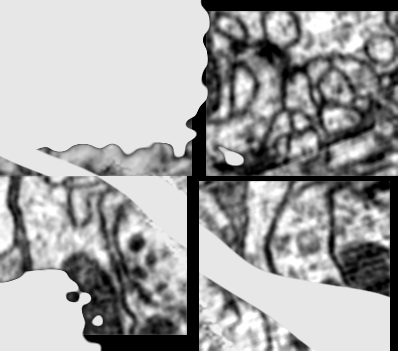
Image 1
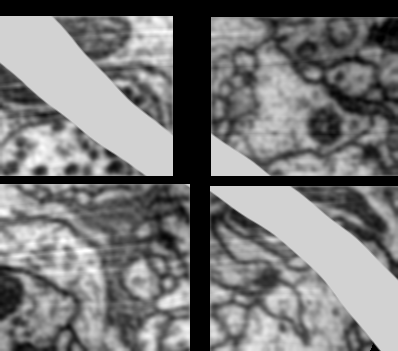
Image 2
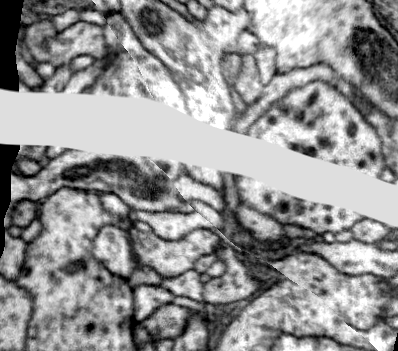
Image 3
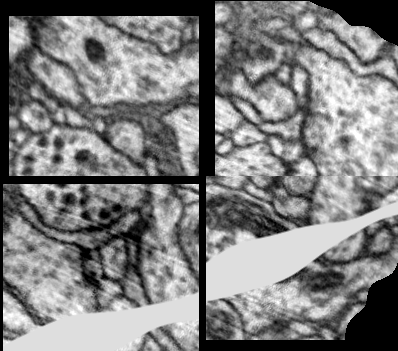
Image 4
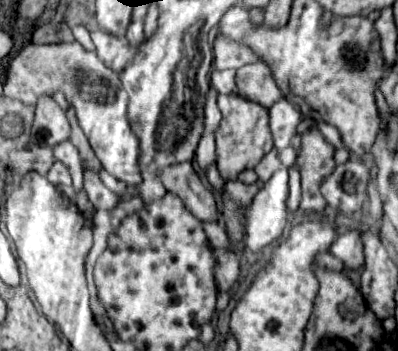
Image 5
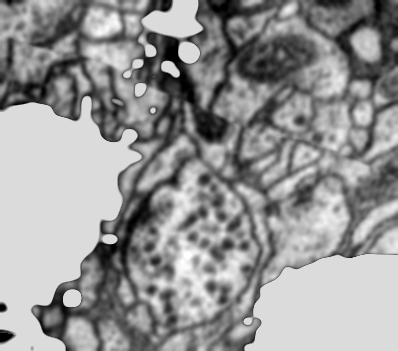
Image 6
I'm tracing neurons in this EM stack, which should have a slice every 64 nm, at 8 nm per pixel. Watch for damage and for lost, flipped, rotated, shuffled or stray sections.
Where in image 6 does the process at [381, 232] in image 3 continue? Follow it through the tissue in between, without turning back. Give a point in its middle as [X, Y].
[139, 319]

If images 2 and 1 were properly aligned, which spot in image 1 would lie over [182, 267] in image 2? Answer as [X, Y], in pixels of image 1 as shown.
[278, 118]

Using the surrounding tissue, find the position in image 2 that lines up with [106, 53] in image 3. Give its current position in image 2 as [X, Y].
[387, 170]

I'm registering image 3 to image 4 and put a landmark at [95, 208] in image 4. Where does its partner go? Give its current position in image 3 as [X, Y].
[278, 117]

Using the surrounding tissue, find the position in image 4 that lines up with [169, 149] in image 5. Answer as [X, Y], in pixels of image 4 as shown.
[189, 222]

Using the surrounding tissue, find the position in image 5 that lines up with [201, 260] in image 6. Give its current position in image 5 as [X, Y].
[143, 284]

